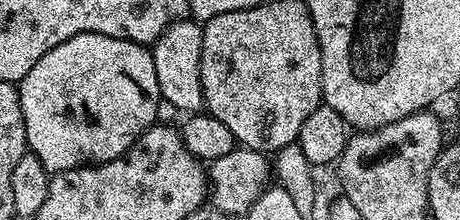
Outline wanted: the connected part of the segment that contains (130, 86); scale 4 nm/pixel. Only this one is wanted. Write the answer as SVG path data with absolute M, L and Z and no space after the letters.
M80 33L76 37L56 45L56 49L44 53L44 57L40 57L40 61L36 61L36 65L32 65L32 69L28 69L28 73L17 84L17 89L18 95L22 98L22 112L26 114L26 137L29 150L33 154L34 151L38 154L39 161L50 170L50 173L71 171L77 167L89 167L95 163L107 163L120 158L129 147L133 147L138 142L142 132L159 122L158 106L163 106L164 103L162 86L158 80L151 48L141 43L135 43L132 39L125 39L120 35L102 35L100 33Z

